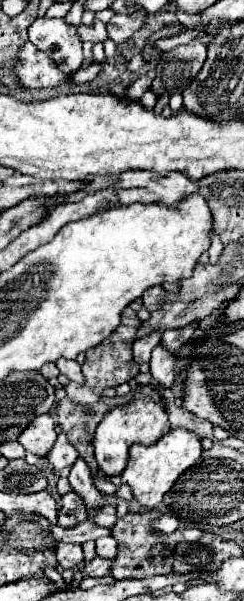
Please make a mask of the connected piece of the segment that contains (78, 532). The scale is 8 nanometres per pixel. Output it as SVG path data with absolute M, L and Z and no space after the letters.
M85 520L83 524L75 526L75 528L61 528L61 526L51 526L51 536L57 540L57 542L75 542L75 544L83 544L87 540L97 540L101 536L109 536L111 534L111 528L103 528L103 526L97 526L95 522L91 520Z

